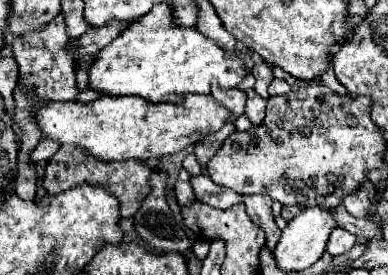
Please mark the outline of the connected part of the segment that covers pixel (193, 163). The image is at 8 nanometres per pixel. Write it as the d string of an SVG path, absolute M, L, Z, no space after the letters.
M194 153L187 155L182 163L183 168L187 170L190 177L199 175L202 172L202 166L196 159Z

